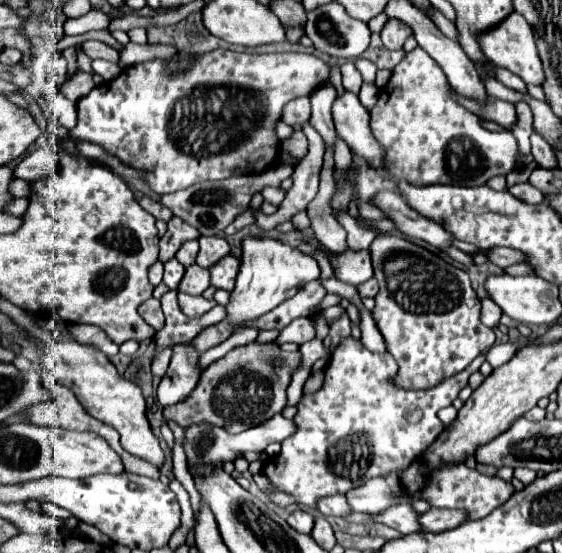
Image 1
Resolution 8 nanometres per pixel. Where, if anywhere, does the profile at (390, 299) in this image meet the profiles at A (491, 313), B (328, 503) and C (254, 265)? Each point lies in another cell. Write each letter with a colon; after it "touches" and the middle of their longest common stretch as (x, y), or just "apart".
A: touches (480, 319)
B: apart
C: apart

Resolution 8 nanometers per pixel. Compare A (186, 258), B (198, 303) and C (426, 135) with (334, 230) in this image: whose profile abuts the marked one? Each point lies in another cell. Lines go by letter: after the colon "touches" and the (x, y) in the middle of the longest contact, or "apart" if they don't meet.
A: apart
B: apart
C: touches (331, 200)

